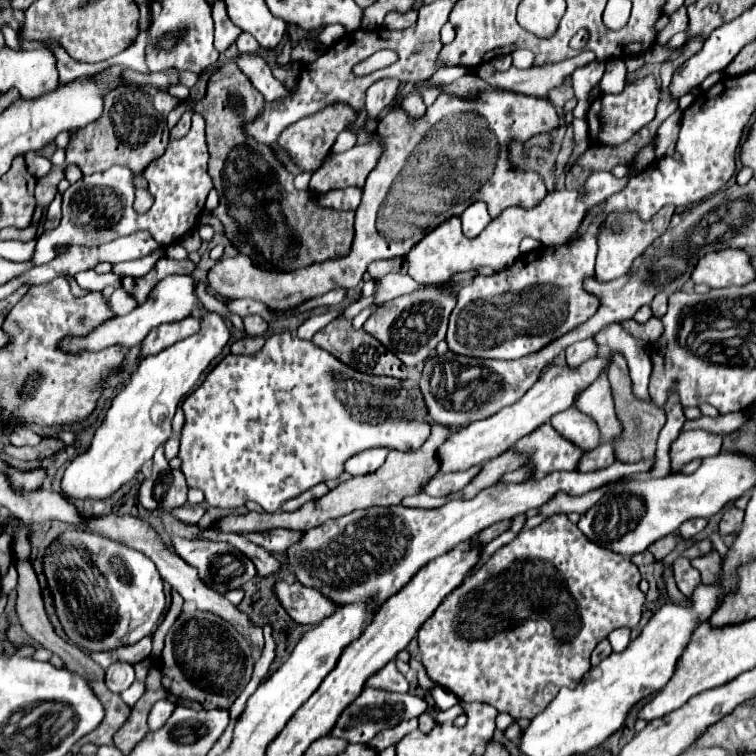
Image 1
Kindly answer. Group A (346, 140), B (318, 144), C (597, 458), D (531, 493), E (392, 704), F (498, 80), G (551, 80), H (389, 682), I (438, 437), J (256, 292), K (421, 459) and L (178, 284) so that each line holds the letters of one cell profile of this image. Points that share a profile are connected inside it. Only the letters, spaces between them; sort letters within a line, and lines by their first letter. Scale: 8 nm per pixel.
A
B
C
D
E
F G
H
I K
J
L

